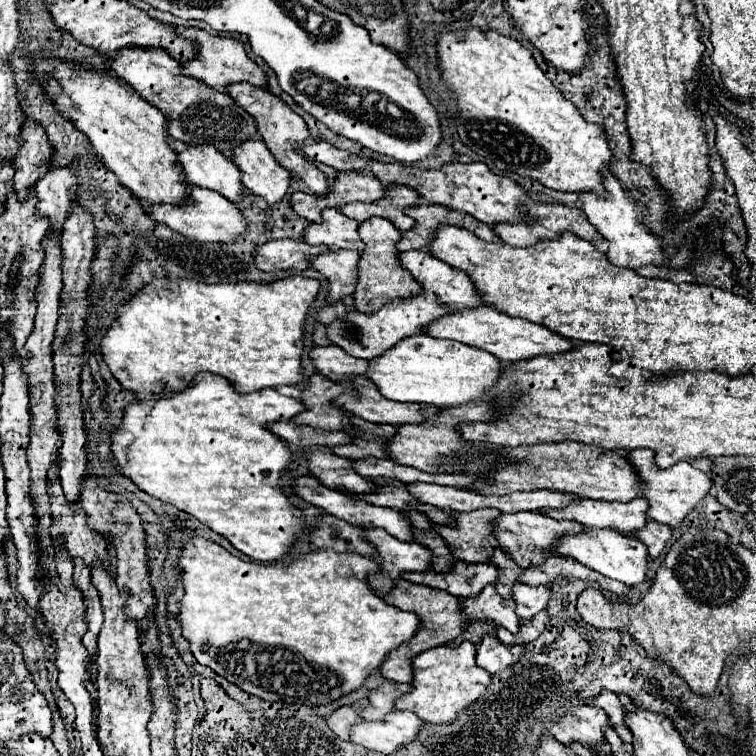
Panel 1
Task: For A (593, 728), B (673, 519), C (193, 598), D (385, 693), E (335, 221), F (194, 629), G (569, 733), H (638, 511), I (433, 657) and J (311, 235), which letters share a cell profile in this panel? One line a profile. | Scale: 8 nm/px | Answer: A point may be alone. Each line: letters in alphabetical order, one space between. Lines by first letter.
A G
B
C F
D
E J
H
I

